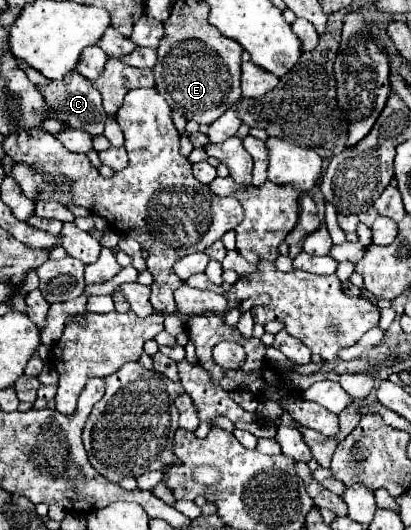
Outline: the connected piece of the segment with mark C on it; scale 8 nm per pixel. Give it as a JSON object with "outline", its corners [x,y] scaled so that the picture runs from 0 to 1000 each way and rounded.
{"outline":[[[175,136],[161,151],[122,151],[117,158],[88,162],[122,204],[170,242],[195,242],[224,257],[253,249],[258,211],[248,204],[243,174],[219,151]]]}

